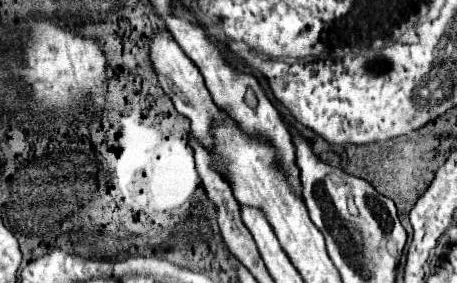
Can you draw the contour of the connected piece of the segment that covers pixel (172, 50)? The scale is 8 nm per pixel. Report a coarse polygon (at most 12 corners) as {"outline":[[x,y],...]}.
{"outline":[[167,30],[149,56],[163,92],[205,140],[217,108],[197,66]]}

